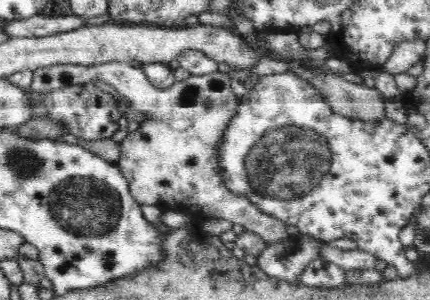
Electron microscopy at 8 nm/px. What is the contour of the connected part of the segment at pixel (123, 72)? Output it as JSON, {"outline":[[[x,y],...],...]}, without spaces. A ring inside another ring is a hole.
{"outline":[[[108,61],[108,63],[92,65],[92,67],[61,63],[35,69],[30,89],[35,92],[48,92],[75,84],[94,84],[96,81],[104,81],[115,87],[119,97],[122,97],[131,109],[141,111],[145,114],[144,118],[148,119],[142,123],[140,129],[137,129],[140,135],[132,134],[131,130],[119,143],[120,159],[116,162],[129,183],[129,192],[138,203],[156,205],[162,211],[166,209],[181,211],[196,222],[204,219],[226,219],[233,224],[242,225],[246,231],[258,234],[258,237],[266,243],[276,243],[291,237],[286,232],[286,223],[260,211],[258,207],[251,205],[244,195],[232,193],[222,180],[218,143],[228,123],[236,115],[241,100],[232,92],[227,73],[216,71],[206,75],[190,75],[188,79],[174,82],[171,86],[162,89],[149,82],[148,76],[140,66],[132,66],[130,62]]]}

